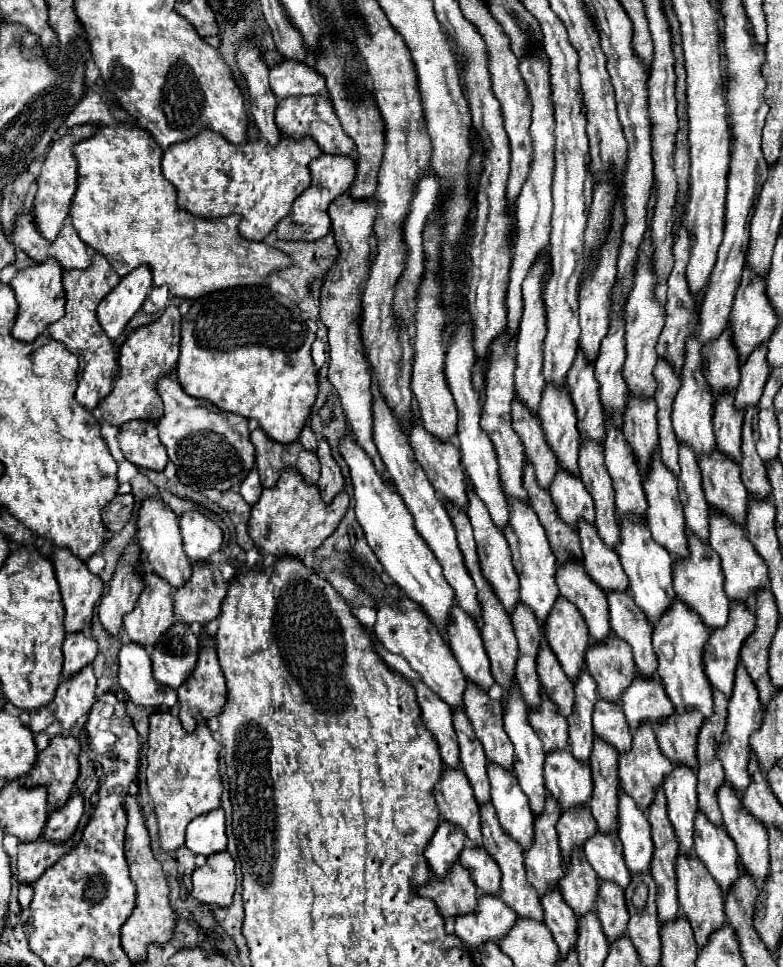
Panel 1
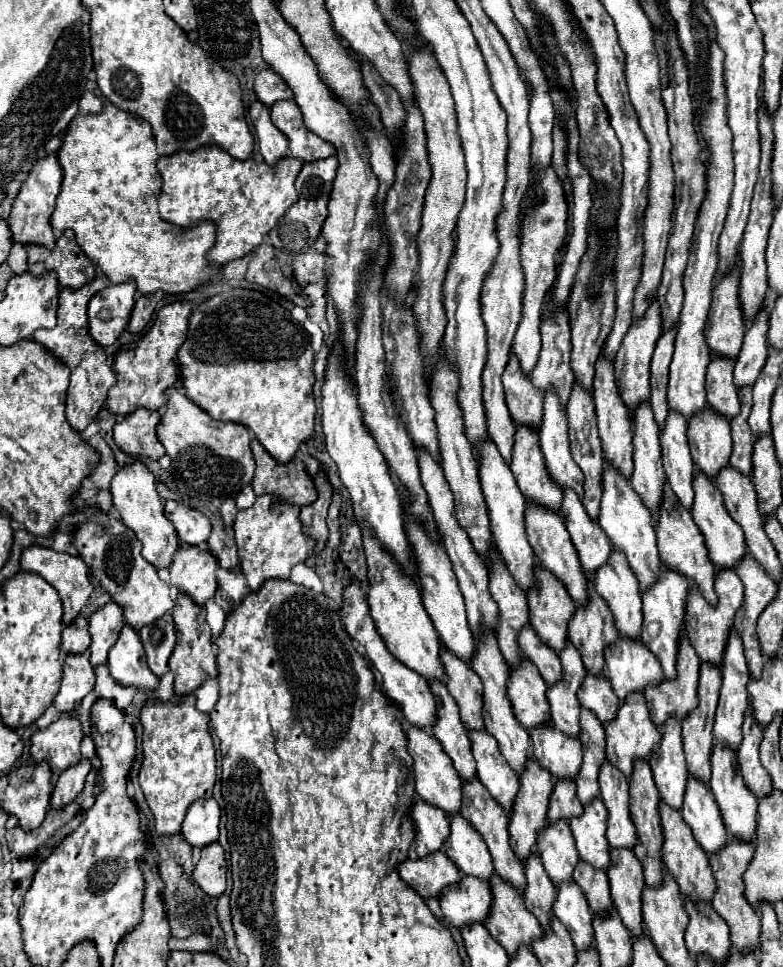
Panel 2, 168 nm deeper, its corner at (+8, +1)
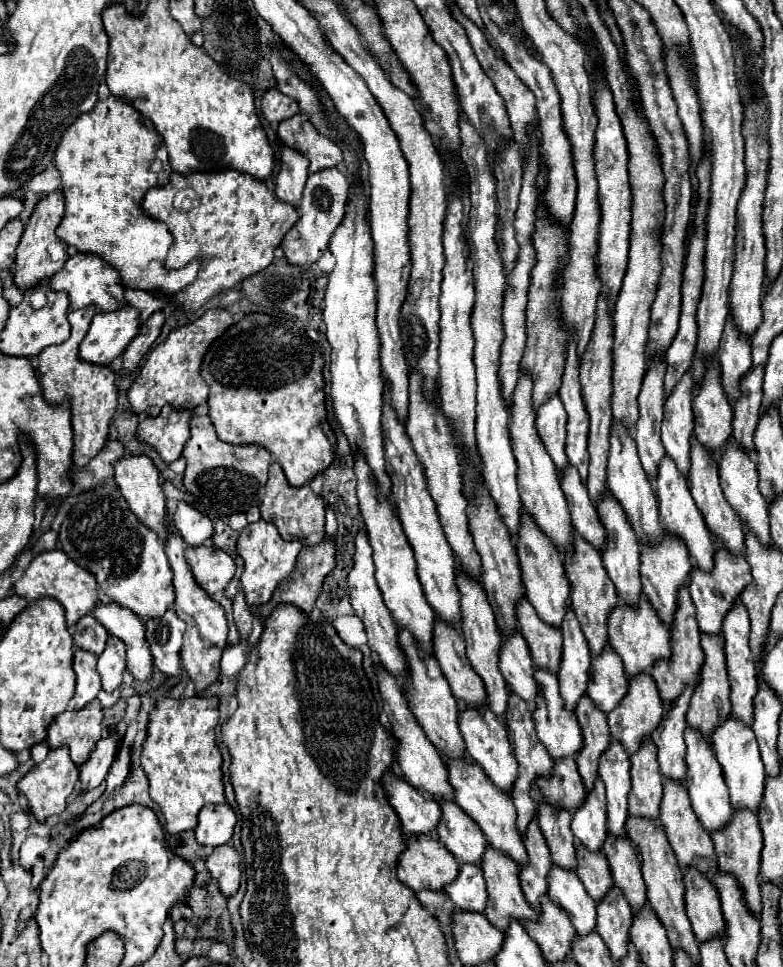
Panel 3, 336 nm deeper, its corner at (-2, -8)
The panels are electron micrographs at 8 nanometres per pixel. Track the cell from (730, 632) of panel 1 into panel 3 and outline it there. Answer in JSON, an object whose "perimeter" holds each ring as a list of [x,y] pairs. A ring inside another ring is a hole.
{"perimeter":[[[723,549],[715,553],[715,567],[711,573],[703,573],[697,567],[693,567],[691,579],[689,579],[689,593],[697,609],[699,629],[705,635],[721,635],[721,625],[723,625],[725,615],[733,609],[733,605],[739,601],[739,595],[751,581],[753,577],[751,577],[751,569],[747,567],[745,557],[733,557]]]}

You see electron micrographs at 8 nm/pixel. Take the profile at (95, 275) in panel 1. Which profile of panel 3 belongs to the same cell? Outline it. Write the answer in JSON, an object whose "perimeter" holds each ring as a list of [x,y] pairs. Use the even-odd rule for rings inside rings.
{"perimeter":[[[95,305],[71,311],[67,315],[71,323],[71,337],[65,343],[51,345],[39,353],[39,379],[43,387],[43,395],[49,403],[61,403],[65,397],[71,401],[71,423],[73,423],[73,463],[75,467],[85,467],[105,445],[109,423],[117,409],[117,387],[115,387],[115,371],[107,365],[95,365],[83,361],[79,353],[79,345],[89,331],[91,319],[97,313]]]}

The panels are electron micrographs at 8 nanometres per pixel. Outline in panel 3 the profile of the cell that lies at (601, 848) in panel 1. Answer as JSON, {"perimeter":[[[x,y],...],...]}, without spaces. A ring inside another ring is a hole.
{"perimeter":[[[601,779],[595,781],[595,789],[587,795],[583,807],[573,813],[571,831],[575,839],[579,839],[579,843],[589,851],[599,853],[603,849],[609,831],[607,831],[605,787]]]}

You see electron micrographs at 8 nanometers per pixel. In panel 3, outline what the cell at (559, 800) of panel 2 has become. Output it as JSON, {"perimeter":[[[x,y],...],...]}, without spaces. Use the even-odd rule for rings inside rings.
{"perimeter":[[[573,759],[555,761],[555,775],[551,775],[551,783],[543,783],[543,797],[555,809],[565,811],[577,811],[585,803],[587,791]]]}

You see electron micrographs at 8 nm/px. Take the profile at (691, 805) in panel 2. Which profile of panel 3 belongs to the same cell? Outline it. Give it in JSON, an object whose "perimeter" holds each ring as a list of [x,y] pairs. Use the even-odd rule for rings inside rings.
{"perimeter":[[[687,729],[687,735],[685,735],[685,743],[687,743],[687,791],[689,791],[689,797],[691,797],[691,807],[697,815],[697,819],[701,821],[701,825],[713,833],[713,831],[719,831],[723,827],[727,827],[727,823],[731,823],[731,817],[733,817],[733,811],[731,811],[731,805],[727,803],[727,785],[723,783],[723,773],[721,773],[721,767],[713,755],[713,749],[707,747],[707,743],[699,743],[699,735],[695,735],[695,731]]]}

